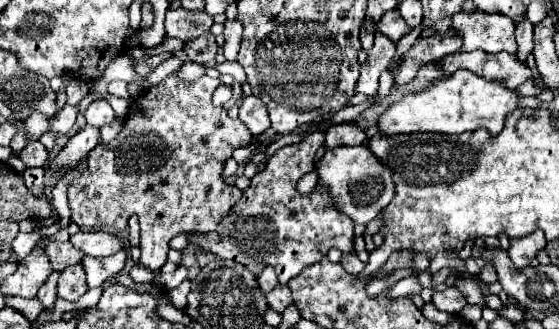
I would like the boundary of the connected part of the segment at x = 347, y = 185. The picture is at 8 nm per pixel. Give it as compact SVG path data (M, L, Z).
M365 145L325 151L323 159L317 163L317 175L321 185L323 183L329 185L329 195L333 197L333 205L337 205L337 209L349 215L355 223L367 225L371 219L377 217L381 209L385 209L391 203L395 195L391 171Z

